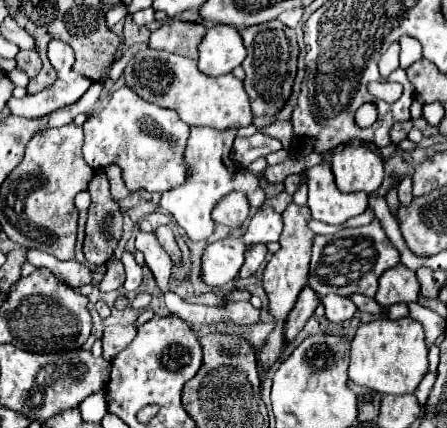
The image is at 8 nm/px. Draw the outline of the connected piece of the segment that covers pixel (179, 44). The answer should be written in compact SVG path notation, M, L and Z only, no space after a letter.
M173 18L151 34L149 48L197 58L199 44L201 44L201 38L205 36L205 30L207 26L199 22L183 22L179 18Z

